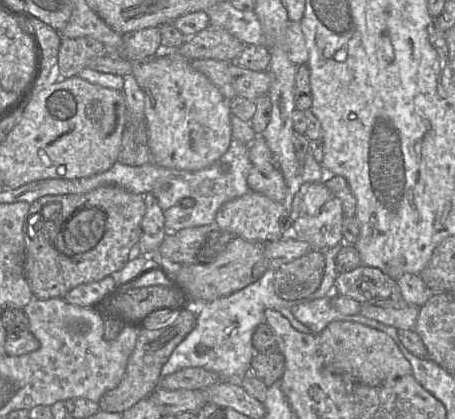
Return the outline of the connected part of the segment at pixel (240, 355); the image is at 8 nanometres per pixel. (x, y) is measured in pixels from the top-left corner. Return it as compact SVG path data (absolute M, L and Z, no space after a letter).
M344 242L324 251L325 271L319 289L309 298L297 303L288 303L279 298L274 291L273 278L276 270L268 270L257 281L245 288L209 303L194 306L197 308L197 320L194 329L175 348L161 371L161 379L183 368L201 367L215 372L221 381L238 383L246 371L251 368L255 354L252 337L258 325L266 323L265 311L273 309L280 311L283 308L291 309L295 305L310 302L315 299L330 296L335 289L337 277L336 257L346 244Z

